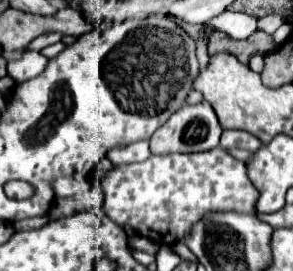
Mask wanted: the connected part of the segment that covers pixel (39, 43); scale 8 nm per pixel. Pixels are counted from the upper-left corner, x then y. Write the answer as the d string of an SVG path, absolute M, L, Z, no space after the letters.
M46 33L34 39L34 41L28 45L28 49L40 51L40 49L44 49L44 47L52 45L52 43L58 43L60 39L62 39L62 35L60 35L60 33Z

